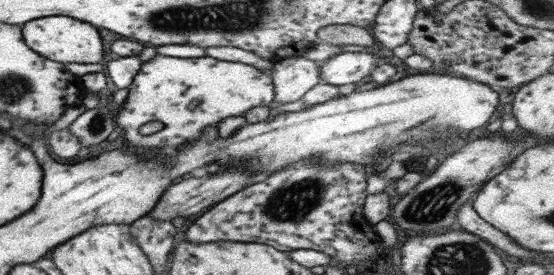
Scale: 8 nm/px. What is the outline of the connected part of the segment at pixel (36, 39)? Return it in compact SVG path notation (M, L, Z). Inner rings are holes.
M45 16L39 20L29 20L21 25L21 34L23 42L31 50L66 67L71 63L93 64L99 62L103 56L103 44L97 28L69 16Z

